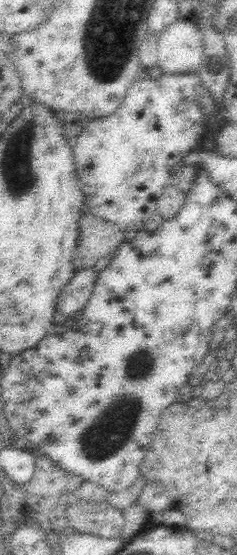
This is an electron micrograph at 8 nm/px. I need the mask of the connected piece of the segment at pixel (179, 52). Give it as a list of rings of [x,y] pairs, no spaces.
[[[179,18],[158,36],[158,70],[162,73],[197,73],[202,66],[202,33],[189,18]]]

